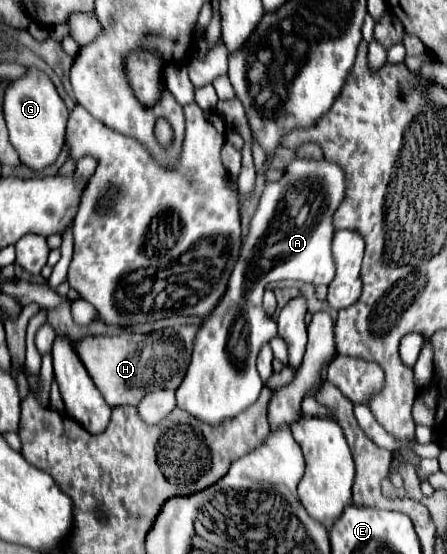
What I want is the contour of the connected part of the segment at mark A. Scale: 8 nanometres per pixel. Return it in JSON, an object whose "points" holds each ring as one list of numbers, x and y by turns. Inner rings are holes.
{"points":[[295,158,287,164,287,170,279,182,269,182,265,186,259,206,251,218,249,234,243,240,239,260,231,272,227,290,221,296,219,304,213,308,213,312,203,320,203,324,197,330,191,364,187,368,181,386,177,388,179,408,187,410,195,418,201,418,203,422,221,424,225,418,235,418,237,414,241,414,247,406,251,406,259,398,263,382,255,370,255,360,261,346,269,342,273,336,277,336,275,320,271,320,261,306,265,286,289,278,313,286,331,282,335,274,335,262,331,254,331,240,335,234,333,214,337,212,343,198,345,198,345,172,341,170,339,164,329,162,325,158,323,160]]}

